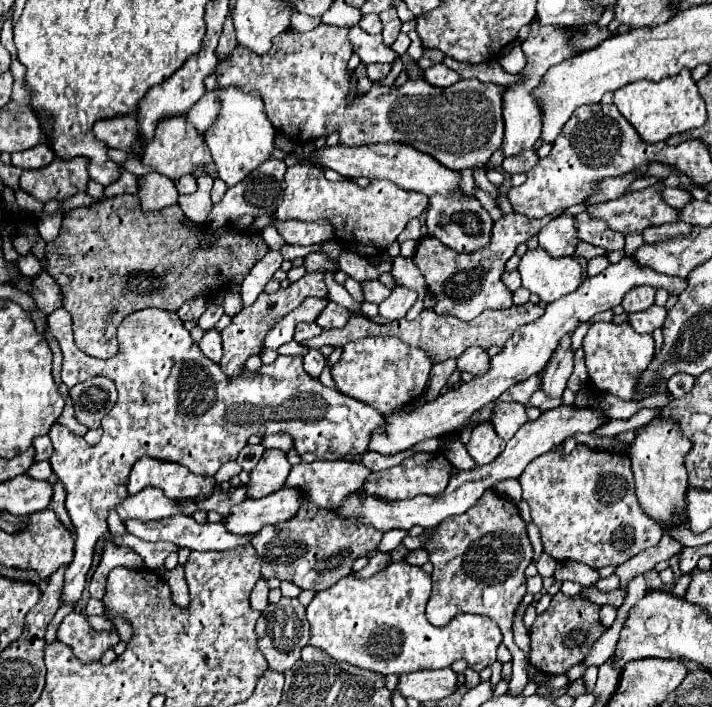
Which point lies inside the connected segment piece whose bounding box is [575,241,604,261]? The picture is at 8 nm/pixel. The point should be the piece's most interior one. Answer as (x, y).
(589, 251)

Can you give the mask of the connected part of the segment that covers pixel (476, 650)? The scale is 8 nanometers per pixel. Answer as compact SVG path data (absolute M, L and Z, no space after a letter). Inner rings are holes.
M392 561L382 573L370 579L358 579L356 575L344 577L336 585L316 593L306 607L310 645L326 651L336 661L348 661L354 667L382 675L444 669L456 659L466 659L474 671L492 665L502 641L496 621L484 615L462 613L446 627L434 627L426 619L430 589L432 577L422 567L406 561Z

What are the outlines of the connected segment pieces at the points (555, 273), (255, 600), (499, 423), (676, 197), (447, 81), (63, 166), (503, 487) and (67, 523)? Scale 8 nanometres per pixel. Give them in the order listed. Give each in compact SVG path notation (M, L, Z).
M540 247L526 251L518 271L522 275L522 287L546 303L574 293L582 283L582 265L574 257L552 259Z
M258 579L256 581L256 587L252 589L252 593L250 593L250 605L252 605L252 609L258 609L258 611L262 611L266 605L268 605L268 583L266 583L266 579Z
M494 401L494 411L492 411L492 425L496 429L496 433L508 441L514 437L514 433L526 423L526 413L524 413L524 405L520 403L502 403L502 401Z
M664 187L664 199L668 201L668 205L674 205L676 209L682 209L682 205L686 205L692 199L692 195L690 195L690 191L686 191L682 187L674 187L674 189Z
M432 65L424 71L424 79L434 85L434 87L450 87L454 85L456 81L460 81L460 75L452 69L448 69L446 65Z
M56 157L42 169L24 171L20 177L20 187L42 203L50 199L66 199L74 193L86 191L90 181L88 165L90 161L86 157Z
M506 479L506 481L500 481L500 483L496 485L494 491L496 491L498 495L502 495L502 497L514 501L514 503L518 503L520 497L522 497L522 489L520 489L518 479Z
M54 479L54 495L52 495L52 505L50 505L50 507L54 509L54 513L58 515L58 519L64 523L64 527L68 527L68 529L70 529L70 533L74 533L76 529L74 529L74 525L72 525L72 521L70 521L68 513L66 513L64 499L66 499L64 485L62 485L60 481L56 481L56 479Z

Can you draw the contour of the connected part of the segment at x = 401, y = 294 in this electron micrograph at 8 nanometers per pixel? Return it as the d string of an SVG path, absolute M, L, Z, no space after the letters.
M396 287L392 295L380 303L380 317L388 321L402 319L408 313L408 309L414 305L414 301L416 301L416 293L412 289Z

